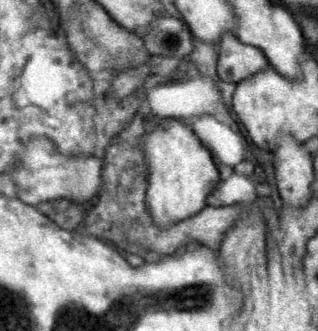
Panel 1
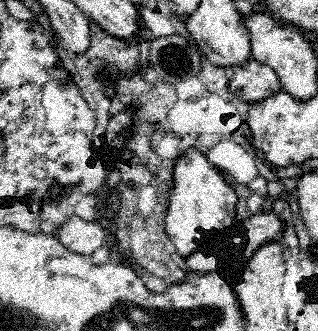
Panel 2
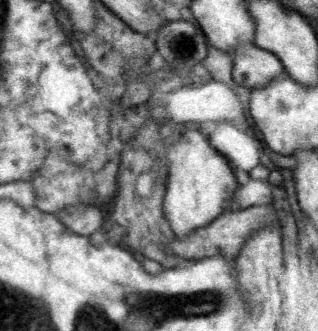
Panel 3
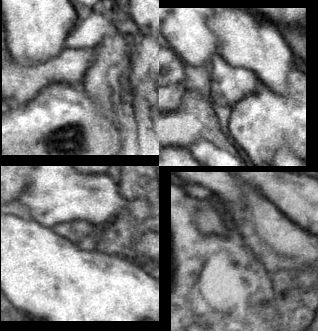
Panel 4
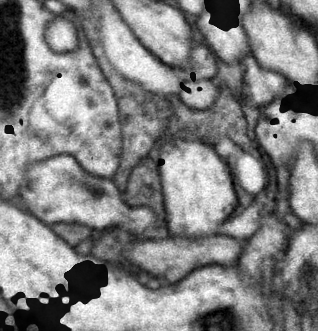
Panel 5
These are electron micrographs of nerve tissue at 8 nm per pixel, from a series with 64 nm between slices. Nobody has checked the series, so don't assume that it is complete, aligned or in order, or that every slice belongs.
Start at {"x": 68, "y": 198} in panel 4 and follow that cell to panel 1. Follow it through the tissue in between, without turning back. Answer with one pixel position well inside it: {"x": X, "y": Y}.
{"x": 42, "y": 175}

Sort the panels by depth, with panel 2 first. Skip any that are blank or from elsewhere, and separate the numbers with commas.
2, 3, 1, 4, 5

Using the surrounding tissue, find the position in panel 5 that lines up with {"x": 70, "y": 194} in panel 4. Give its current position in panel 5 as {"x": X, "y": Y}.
{"x": 74, "y": 196}

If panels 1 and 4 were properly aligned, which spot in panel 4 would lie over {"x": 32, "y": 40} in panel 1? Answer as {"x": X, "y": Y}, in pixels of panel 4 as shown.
{"x": 207, "y": 246}

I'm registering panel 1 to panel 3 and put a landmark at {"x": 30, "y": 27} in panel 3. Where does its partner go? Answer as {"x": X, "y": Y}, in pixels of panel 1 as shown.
{"x": 16, "y": 20}

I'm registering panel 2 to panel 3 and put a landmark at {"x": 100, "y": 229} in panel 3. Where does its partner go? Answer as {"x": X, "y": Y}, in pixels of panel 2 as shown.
{"x": 102, "y": 247}

